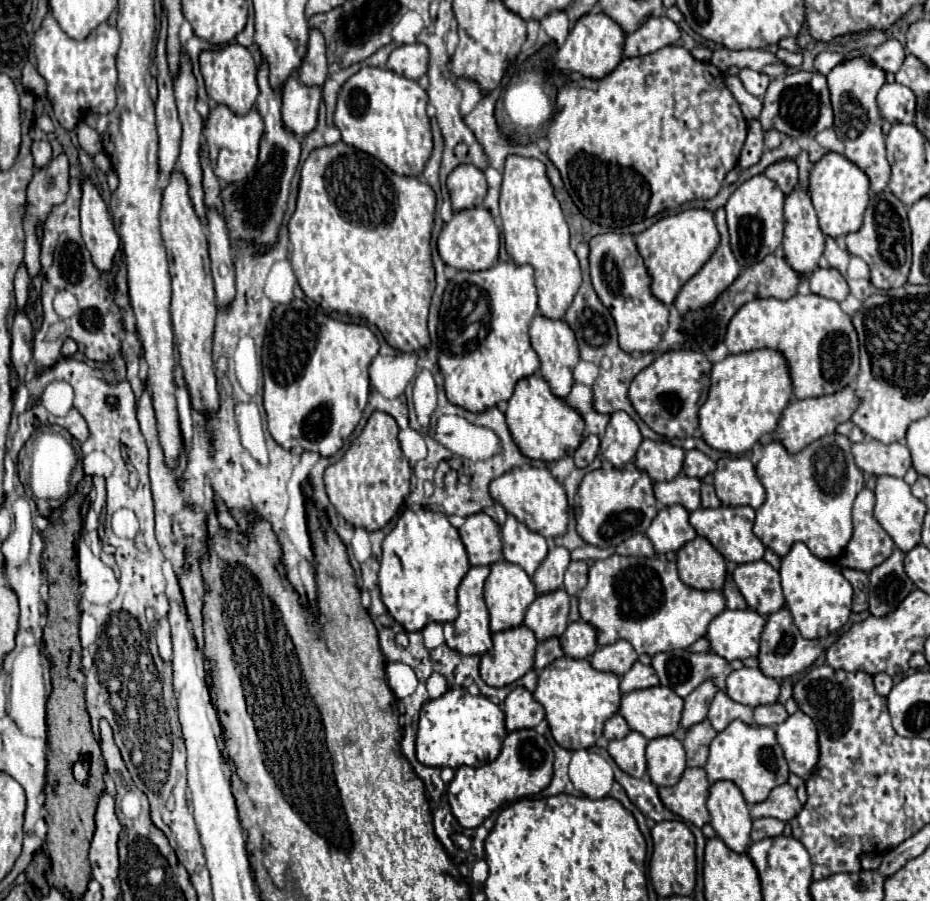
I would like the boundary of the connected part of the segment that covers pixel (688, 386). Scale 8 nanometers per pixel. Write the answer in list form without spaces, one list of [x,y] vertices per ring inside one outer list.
[[[681,350],[681,352],[665,352],[659,356],[651,366],[641,370],[631,386],[629,386],[629,398],[641,420],[657,434],[665,438],[685,438],[693,436],[699,422],[699,400],[701,392],[707,392],[709,388],[709,374],[711,374],[711,362],[701,352],[693,350]]]

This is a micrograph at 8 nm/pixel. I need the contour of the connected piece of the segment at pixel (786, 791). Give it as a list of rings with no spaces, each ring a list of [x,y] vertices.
[[[783,784],[783,786],[773,788],[765,802],[755,804],[751,808],[751,818],[753,820],[777,818],[781,822],[789,822],[801,812],[801,808],[803,808],[803,804],[799,802],[795,788],[791,788],[789,784]]]

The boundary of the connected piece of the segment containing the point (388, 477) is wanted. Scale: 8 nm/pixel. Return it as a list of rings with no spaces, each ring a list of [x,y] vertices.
[[[373,412],[363,432],[355,438],[343,458],[325,470],[325,488],[337,514],[353,526],[381,530],[409,496],[411,466],[397,440],[397,422],[385,412]]]

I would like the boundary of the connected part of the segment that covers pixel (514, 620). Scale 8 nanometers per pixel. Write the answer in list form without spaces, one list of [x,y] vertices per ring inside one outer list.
[[[505,560],[491,564],[491,574],[485,580],[485,602],[491,616],[491,632],[503,632],[521,626],[525,620],[525,612],[535,598],[537,598],[535,586],[523,568],[509,564]]]

